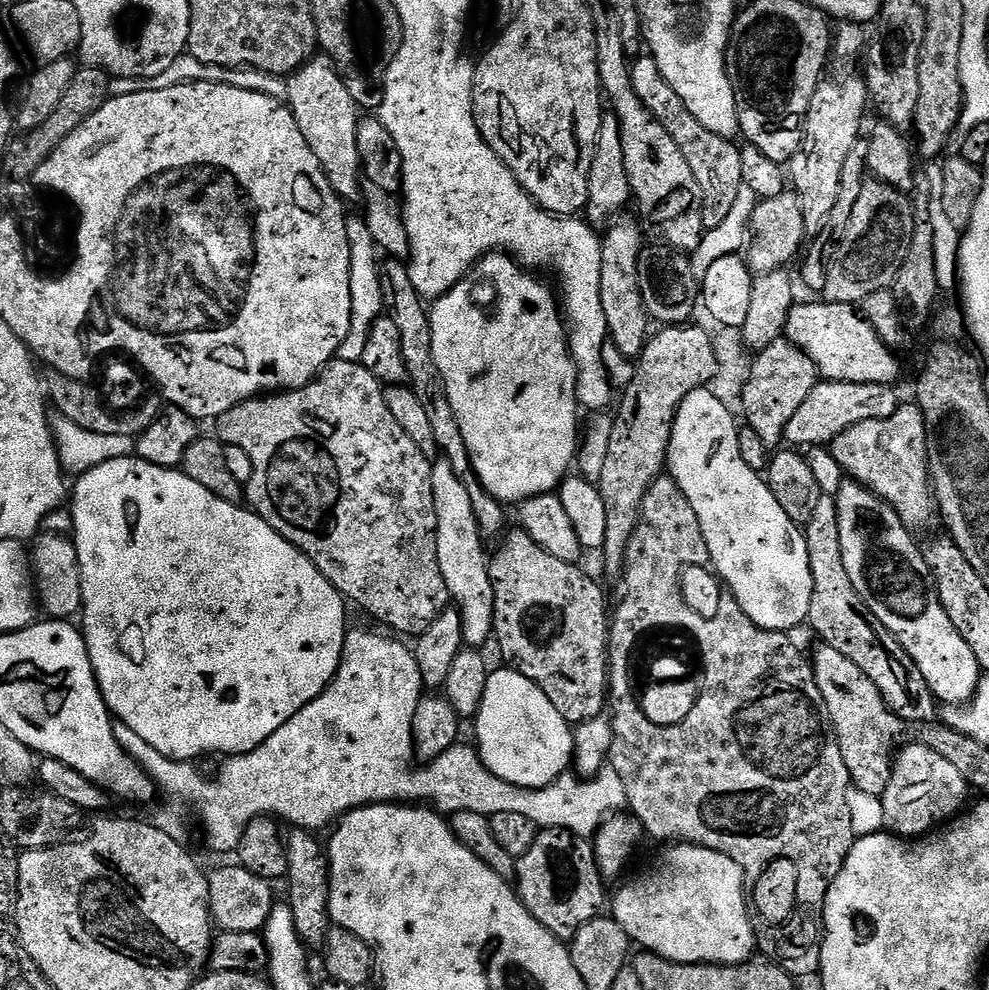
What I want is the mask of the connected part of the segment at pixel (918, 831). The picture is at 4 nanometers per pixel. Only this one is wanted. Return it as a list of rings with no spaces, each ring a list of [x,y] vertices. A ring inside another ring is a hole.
[[[927,743],[907,744],[895,753],[892,777],[882,797],[884,826],[901,838],[923,838],[961,815],[970,789],[962,774],[958,774],[958,766],[946,762]]]

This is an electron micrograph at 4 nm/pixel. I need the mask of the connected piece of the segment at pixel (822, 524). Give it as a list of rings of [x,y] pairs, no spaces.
[[[820,495],[814,514],[810,514],[810,522],[803,525],[806,546],[810,554],[810,574],[814,578],[814,590],[810,598],[810,614],[807,623],[813,633],[823,643],[834,646],[838,654],[846,654],[888,703],[888,708],[901,720],[916,724],[924,724],[927,720],[937,719],[938,701],[933,696],[926,678],[922,678],[922,670],[906,654],[906,650],[882,626],[862,598],[854,590],[854,582],[850,582],[850,574],[846,574],[846,562],[842,562],[842,537],[838,535],[838,506],[835,496]]]

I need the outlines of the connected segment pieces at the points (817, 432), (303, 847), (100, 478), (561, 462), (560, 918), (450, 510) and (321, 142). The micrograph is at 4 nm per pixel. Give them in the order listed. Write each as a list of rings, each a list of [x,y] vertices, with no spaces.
[[[837,380],[817,383],[816,388],[810,390],[810,398],[806,398],[806,402],[798,406],[794,418],[790,418],[784,439],[792,446],[831,445],[838,434],[850,430],[850,426],[858,426],[858,422],[890,418],[890,414],[894,414],[898,407],[896,390],[887,384],[843,384]]]
[[[289,827],[283,837],[284,857],[288,860],[288,896],[286,902],[294,914],[294,926],[301,940],[312,950],[323,949],[328,940],[330,917],[328,914],[328,853],[325,845],[315,840],[307,828]]]
[[[135,455],[118,458],[110,462],[102,462],[102,466],[94,466],[89,472],[82,473],[75,483],[76,488],[74,484],[70,492],[70,511],[74,518],[74,543],[78,554],[78,562],[80,563],[84,640],[88,644],[90,662],[93,670],[96,672],[96,684],[104,696],[109,712],[112,713],[119,723],[130,726],[130,730],[134,730],[134,734],[139,734],[142,742],[150,742],[150,746],[154,746],[154,750],[158,750],[158,754],[181,762],[196,762],[199,756],[208,756],[211,752],[221,752],[221,757],[224,758],[241,756],[244,752],[249,752],[258,746],[262,746],[262,742],[266,742],[266,738],[270,738],[270,734],[274,734],[282,726],[286,726],[286,722],[290,722],[290,718],[294,718],[294,714],[298,714],[298,710],[302,710],[307,704],[314,702],[314,698],[318,698],[318,694],[322,694],[328,689],[328,684],[336,677],[340,659],[344,656],[344,639],[350,631],[348,612],[344,609],[346,601],[336,587],[321,574],[318,566],[314,566],[314,562],[310,562],[310,558],[306,553],[298,551],[290,541],[282,538],[282,534],[278,534],[278,530],[271,528],[259,514],[252,511],[251,507],[237,506],[226,502],[222,498],[210,494],[210,490],[206,490],[206,486],[198,486],[198,482],[194,482],[194,478],[190,478],[182,470],[154,466],[150,462],[137,458]]]
[[[489,254],[478,261],[476,267],[460,280],[445,296],[440,296],[430,308],[428,321],[432,331],[434,346],[434,362],[444,379],[446,398],[450,402],[450,410],[454,410],[454,418],[458,418],[458,430],[462,430],[462,439],[466,441],[466,450],[470,454],[472,471],[480,479],[480,485],[505,506],[519,506],[523,500],[535,496],[547,496],[555,493],[569,475],[574,461],[577,459],[578,433],[582,424],[576,421],[578,405],[576,403],[576,363],[572,361],[572,349],[568,347],[568,330],[565,317],[562,315],[562,304],[557,293],[548,284],[539,280],[539,275],[516,263],[507,254]]]
[[[546,828],[537,835],[534,846],[517,859],[514,887],[526,910],[565,942],[571,942],[586,922],[595,920],[606,908],[606,881],[596,865],[595,847],[585,837],[566,830]]]
[[[440,458],[432,464],[432,493],[434,494],[434,514],[436,515],[436,553],[438,554],[438,570],[442,570],[442,578],[448,587],[448,596],[457,612],[462,618],[462,634],[465,645],[472,650],[480,650],[487,640],[491,641],[496,626],[496,611],[494,602],[494,586],[492,585],[492,569],[490,556],[486,551],[484,540],[480,537],[476,519],[474,518],[474,506],[470,502],[470,490],[454,474],[450,462]]]
[[[323,54],[313,56],[297,72],[287,77],[287,82],[286,103],[294,114],[294,122],[298,122],[298,130],[302,130],[302,138],[306,138],[310,150],[314,150],[314,158],[318,158],[330,186],[345,205],[359,205],[362,200],[362,169],[358,158],[358,126],[362,119],[362,112],[354,102],[354,98],[350,98],[350,90],[346,90],[342,78],[336,73],[332,59]]]

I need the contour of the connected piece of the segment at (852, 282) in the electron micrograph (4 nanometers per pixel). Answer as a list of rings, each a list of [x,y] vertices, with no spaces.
[[[865,179],[846,230],[840,235],[840,243],[828,261],[826,286],[822,293],[827,303],[856,306],[870,294],[891,289],[904,261],[904,253],[908,251],[908,242],[914,236],[912,223],[916,216],[908,199],[905,193],[880,180]]]

